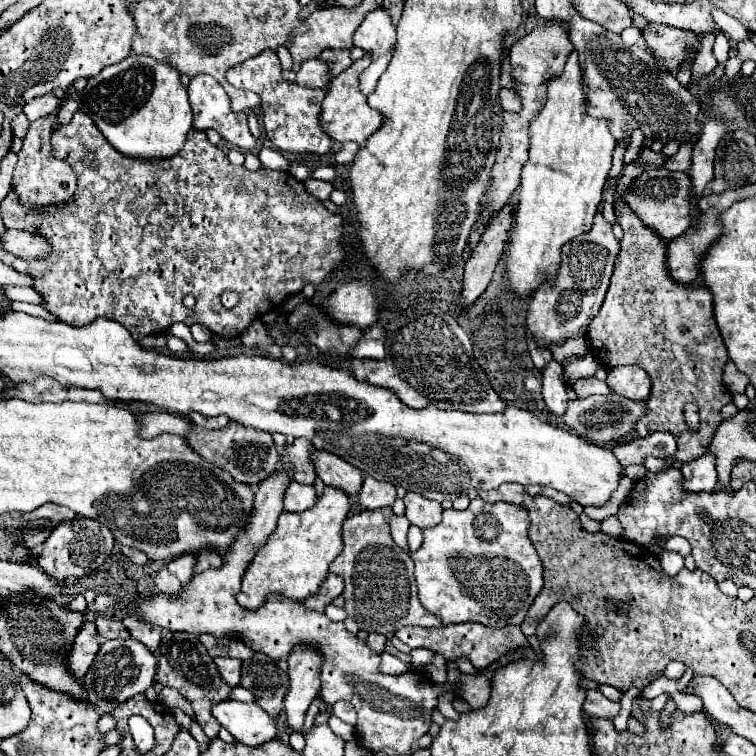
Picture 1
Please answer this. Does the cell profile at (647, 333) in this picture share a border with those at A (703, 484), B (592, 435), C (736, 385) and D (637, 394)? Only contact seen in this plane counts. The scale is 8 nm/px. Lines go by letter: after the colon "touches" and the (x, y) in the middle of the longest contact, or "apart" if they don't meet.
A: touches (696, 458)
B: touches (640, 416)
C: touches (723, 379)
D: touches (643, 370)

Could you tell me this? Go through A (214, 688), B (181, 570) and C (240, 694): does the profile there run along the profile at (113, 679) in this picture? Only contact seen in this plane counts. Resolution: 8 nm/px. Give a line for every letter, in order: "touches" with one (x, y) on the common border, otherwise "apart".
A: touches (156, 665)
B: apart
C: apart

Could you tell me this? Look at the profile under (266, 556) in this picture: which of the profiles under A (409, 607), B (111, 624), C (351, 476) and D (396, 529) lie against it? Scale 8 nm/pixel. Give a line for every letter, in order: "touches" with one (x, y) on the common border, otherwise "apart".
A: touches (342, 540)
B: apart
C: touches (341, 490)
D: apart

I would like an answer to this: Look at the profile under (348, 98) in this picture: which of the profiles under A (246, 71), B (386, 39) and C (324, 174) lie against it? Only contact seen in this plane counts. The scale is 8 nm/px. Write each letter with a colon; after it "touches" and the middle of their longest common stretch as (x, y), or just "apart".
A: touches (319, 117)
B: touches (361, 73)
C: apart

